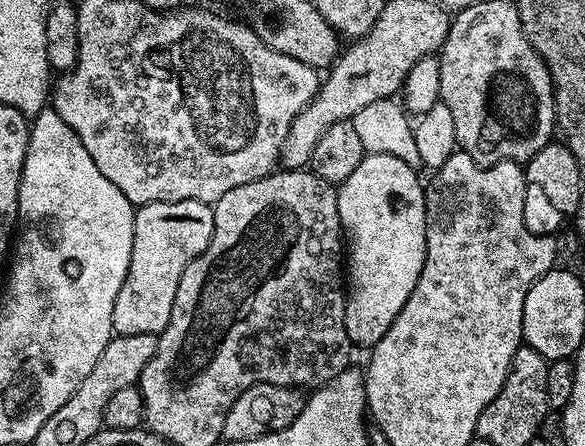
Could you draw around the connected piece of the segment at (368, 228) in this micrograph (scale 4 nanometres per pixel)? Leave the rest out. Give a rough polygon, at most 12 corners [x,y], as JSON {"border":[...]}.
{"border":[[371,152],[337,185],[346,329],[373,346],[426,257],[415,165]]}

